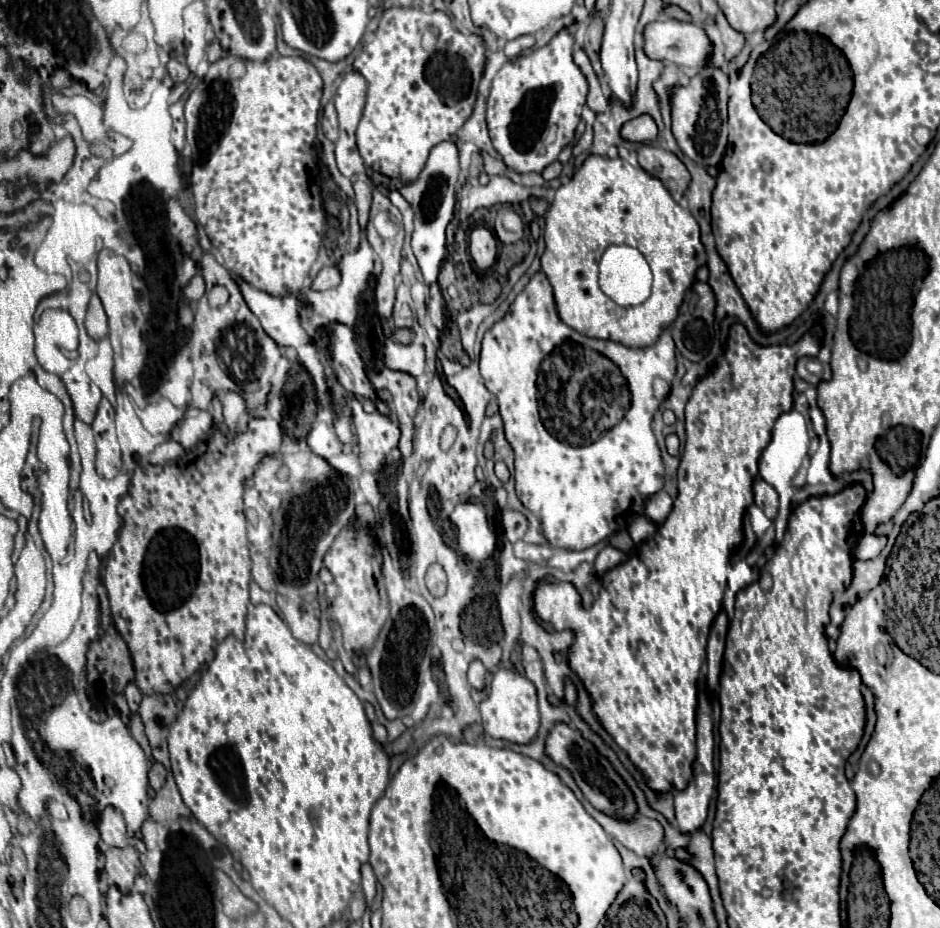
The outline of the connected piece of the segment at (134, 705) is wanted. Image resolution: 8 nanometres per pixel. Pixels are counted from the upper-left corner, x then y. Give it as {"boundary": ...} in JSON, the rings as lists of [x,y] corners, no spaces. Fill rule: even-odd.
{"boundary":[[[129,682],[129,684],[127,684],[127,688],[125,688],[125,698],[127,698],[127,704],[129,704],[129,708],[131,708],[131,714],[135,714],[135,710],[137,710],[139,704],[141,704],[141,692],[139,692],[139,688],[135,686],[135,682]]]}

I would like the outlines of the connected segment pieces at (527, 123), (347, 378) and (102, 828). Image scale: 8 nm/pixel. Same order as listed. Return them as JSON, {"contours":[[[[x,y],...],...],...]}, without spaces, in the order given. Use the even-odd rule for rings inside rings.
{"contours":[[[[579,22],[561,28],[549,44],[533,50],[531,54],[505,62],[505,66],[493,78],[491,94],[487,98],[489,136],[505,164],[515,172],[543,172],[543,168],[555,162],[559,152],[573,142],[587,96],[587,80],[573,62],[577,30]],[[549,124],[557,124],[557,138],[547,146],[547,154],[541,156],[537,148],[541,134]]],[[[335,324],[331,326],[331,334],[333,334],[333,342],[329,346],[329,364],[335,370],[339,384],[349,394],[357,394],[357,396],[373,400],[379,414],[383,416],[389,414],[389,406],[379,398],[377,390],[373,388],[365,372],[365,366],[357,352],[357,344],[355,344],[355,336],[351,328],[343,324]]],[[[107,806],[101,814],[101,822],[99,822],[99,832],[101,838],[109,844],[109,846],[117,846],[117,848],[125,848],[127,846],[127,834],[125,834],[125,822],[123,822],[123,814],[113,808]]]]}

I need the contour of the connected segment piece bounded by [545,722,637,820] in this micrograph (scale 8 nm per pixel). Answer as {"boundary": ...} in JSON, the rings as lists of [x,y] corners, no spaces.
{"boundary":[[[557,722],[549,730],[545,750],[547,750],[547,756],[557,766],[563,766],[565,770],[571,772],[579,790],[583,792],[583,796],[589,800],[589,804],[595,810],[599,810],[611,818],[617,818],[617,820],[631,820],[637,814],[637,804],[635,804],[635,796],[633,796],[631,788],[625,784],[625,780],[619,776],[619,772],[613,768],[613,764],[607,760],[607,756],[601,756],[597,752],[597,748],[589,740],[585,740],[577,728],[571,728],[565,722]]]}

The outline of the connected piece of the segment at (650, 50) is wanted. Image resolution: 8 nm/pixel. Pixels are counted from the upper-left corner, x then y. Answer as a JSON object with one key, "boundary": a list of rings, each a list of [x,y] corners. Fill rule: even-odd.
{"boundary":[[[655,20],[643,30],[643,50],[649,58],[675,62],[699,70],[713,52],[707,32],[695,24],[679,20]]]}

